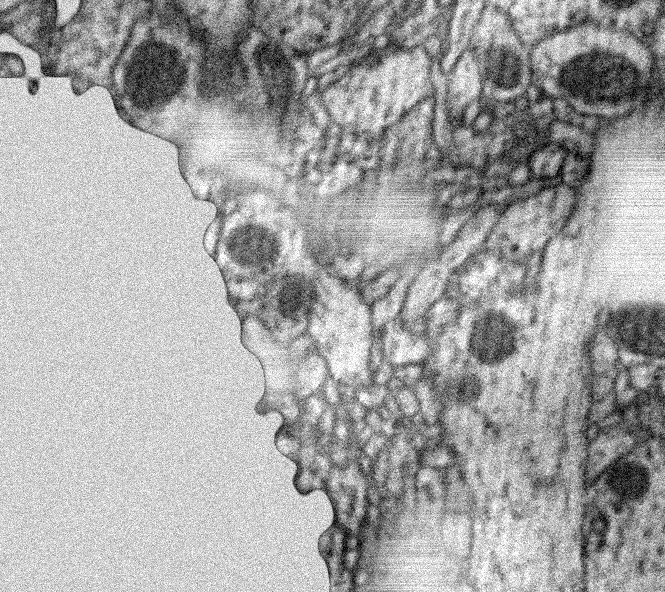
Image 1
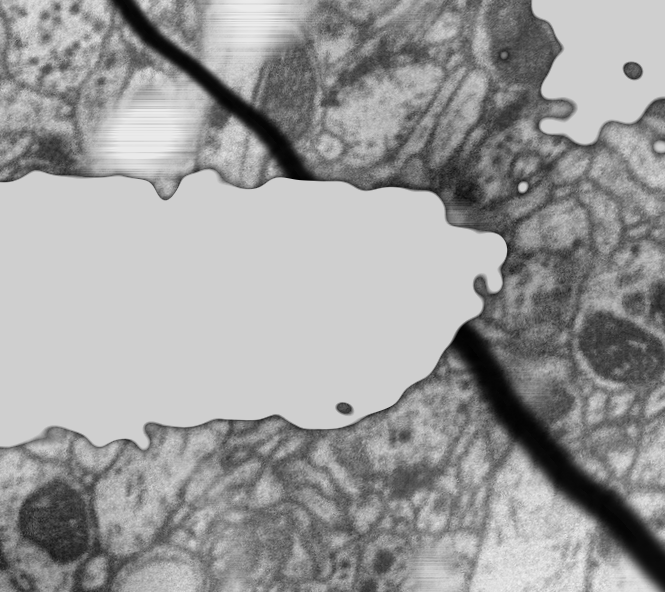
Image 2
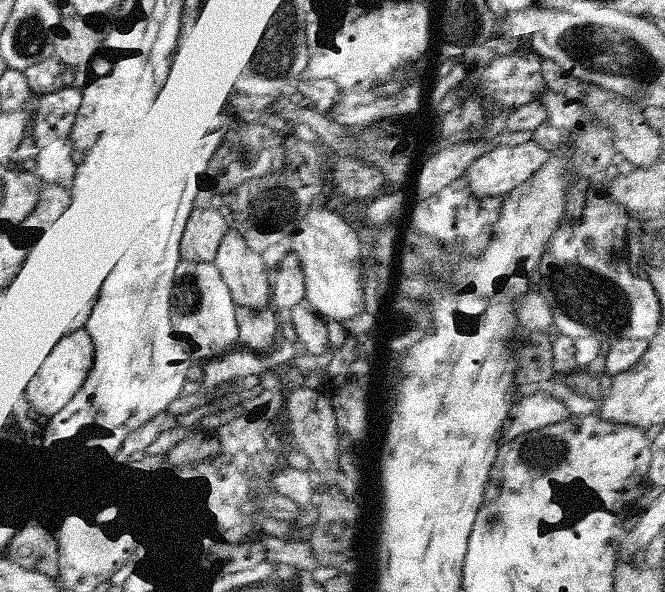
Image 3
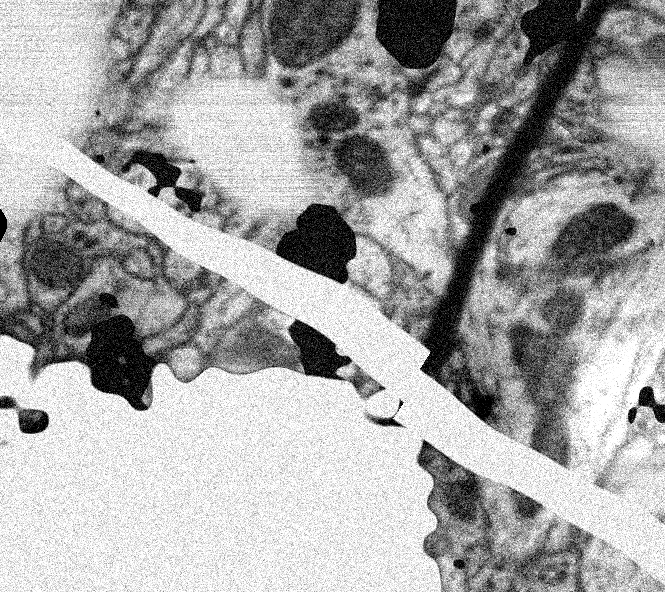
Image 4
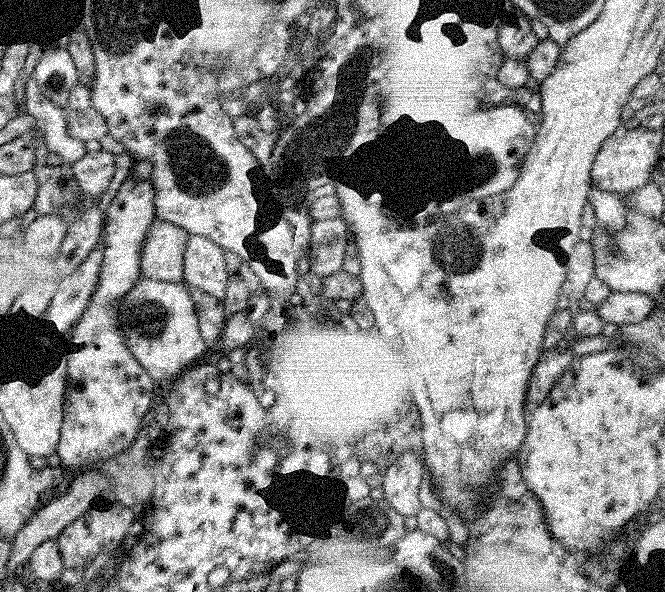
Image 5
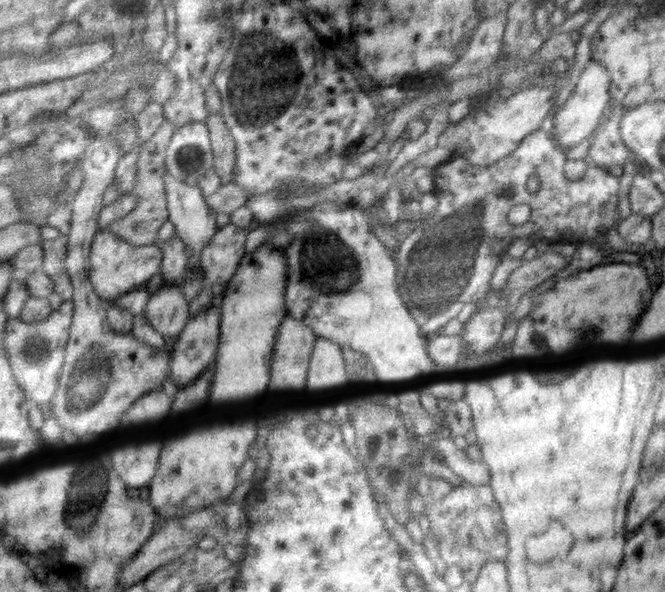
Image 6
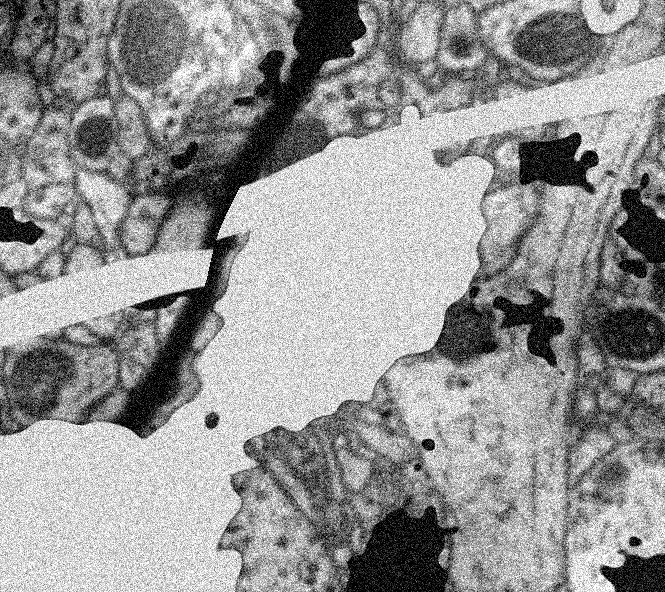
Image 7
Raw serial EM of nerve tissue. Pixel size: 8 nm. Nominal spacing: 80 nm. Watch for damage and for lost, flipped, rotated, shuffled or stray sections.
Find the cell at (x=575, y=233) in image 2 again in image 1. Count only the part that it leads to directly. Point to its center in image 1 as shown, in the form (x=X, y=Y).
(x=525, y=227)

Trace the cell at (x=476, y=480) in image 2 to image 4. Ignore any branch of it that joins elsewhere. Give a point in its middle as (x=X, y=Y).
(x=447, y=584)

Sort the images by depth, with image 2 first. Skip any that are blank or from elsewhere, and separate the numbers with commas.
2, 3, 1, 7, 6, 5, 4

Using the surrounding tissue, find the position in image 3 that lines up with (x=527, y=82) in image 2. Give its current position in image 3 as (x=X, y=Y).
(x=460, y=44)

